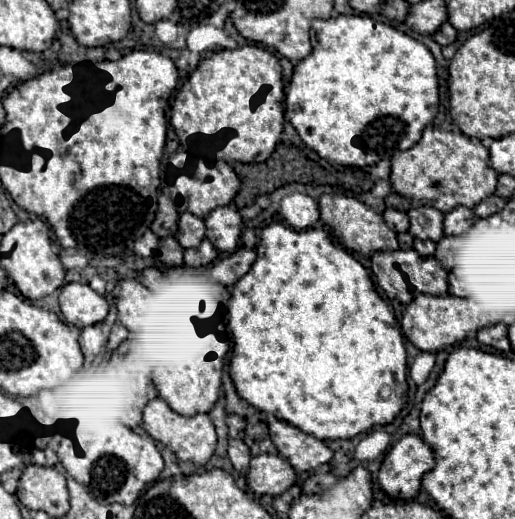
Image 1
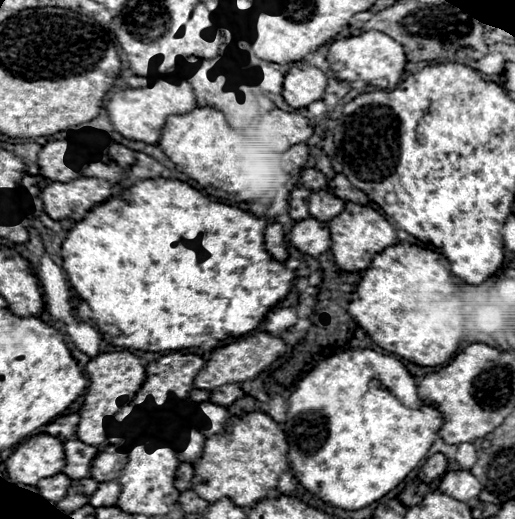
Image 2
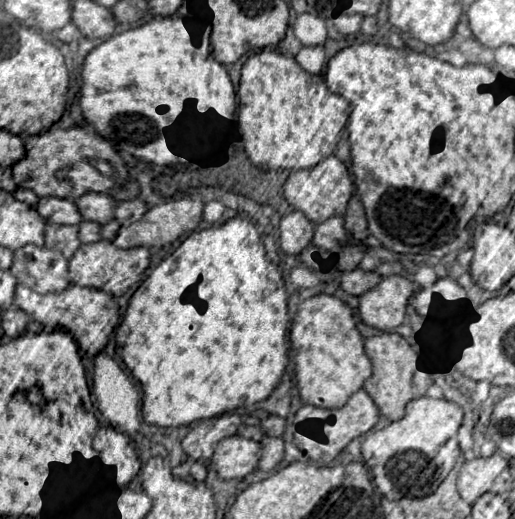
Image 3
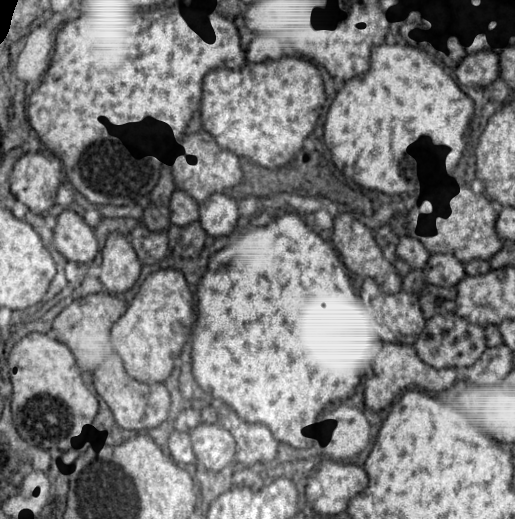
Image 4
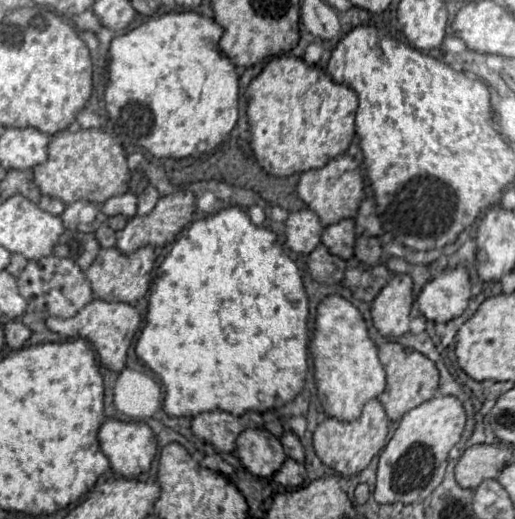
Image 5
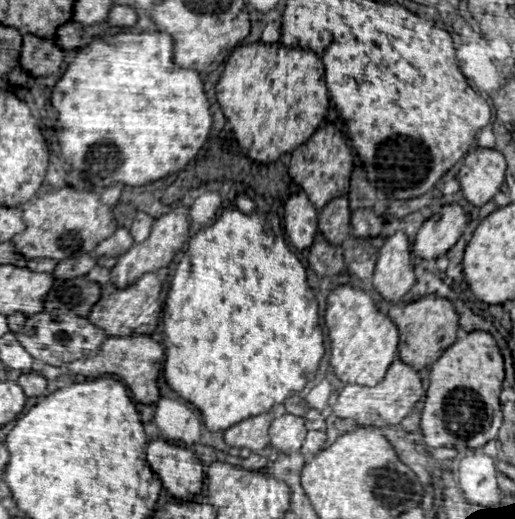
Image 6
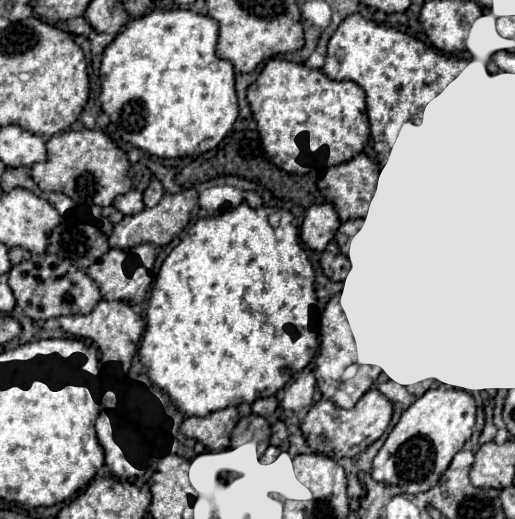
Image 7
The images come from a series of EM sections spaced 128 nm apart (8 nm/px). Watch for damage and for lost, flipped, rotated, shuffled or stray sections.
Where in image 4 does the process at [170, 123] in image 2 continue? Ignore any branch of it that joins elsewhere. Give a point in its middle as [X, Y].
[154, 329]

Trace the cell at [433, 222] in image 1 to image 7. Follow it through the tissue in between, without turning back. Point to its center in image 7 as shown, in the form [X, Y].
[131, 203]

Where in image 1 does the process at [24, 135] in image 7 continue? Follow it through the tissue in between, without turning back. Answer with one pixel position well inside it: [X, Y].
[512, 155]

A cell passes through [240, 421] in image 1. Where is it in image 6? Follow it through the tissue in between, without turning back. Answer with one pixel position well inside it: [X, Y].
[314, 421]

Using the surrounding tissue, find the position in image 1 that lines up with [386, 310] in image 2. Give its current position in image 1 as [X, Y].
[248, 126]

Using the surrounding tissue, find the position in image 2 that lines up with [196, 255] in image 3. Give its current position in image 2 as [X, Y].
[233, 320]

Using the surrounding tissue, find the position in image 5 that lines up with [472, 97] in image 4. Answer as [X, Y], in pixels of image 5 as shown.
[108, 38]

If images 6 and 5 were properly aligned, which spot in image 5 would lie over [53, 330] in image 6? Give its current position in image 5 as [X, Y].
[53, 279]

